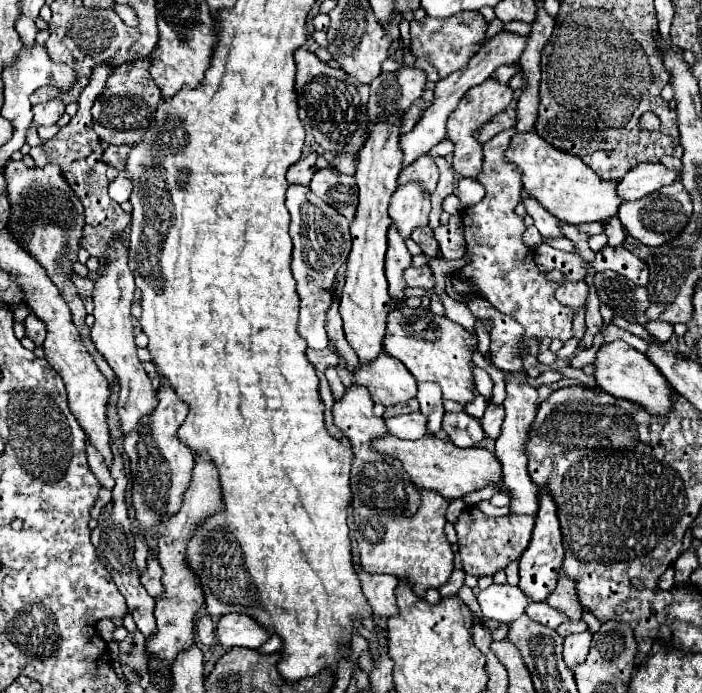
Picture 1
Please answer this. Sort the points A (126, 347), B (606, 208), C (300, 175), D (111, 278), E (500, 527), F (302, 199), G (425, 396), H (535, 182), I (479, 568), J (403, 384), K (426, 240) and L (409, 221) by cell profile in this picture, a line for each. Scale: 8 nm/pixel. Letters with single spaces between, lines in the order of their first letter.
A D
B H
C
E I
F
G
J
K
L

